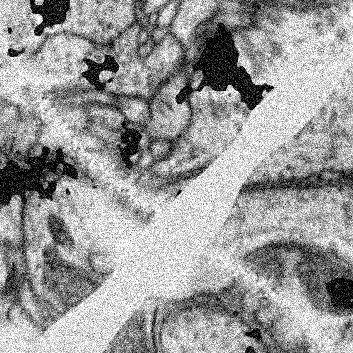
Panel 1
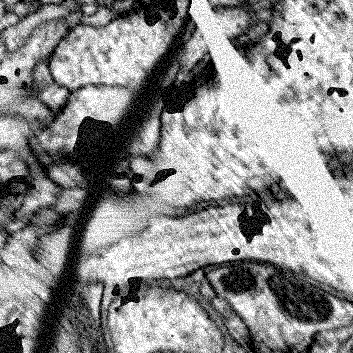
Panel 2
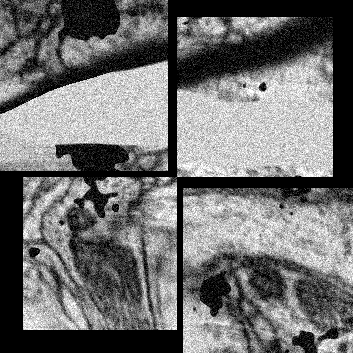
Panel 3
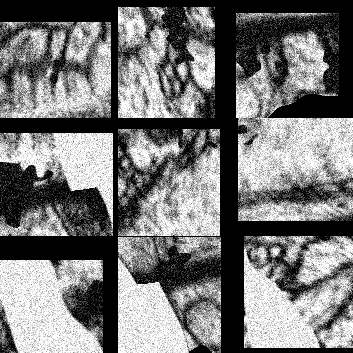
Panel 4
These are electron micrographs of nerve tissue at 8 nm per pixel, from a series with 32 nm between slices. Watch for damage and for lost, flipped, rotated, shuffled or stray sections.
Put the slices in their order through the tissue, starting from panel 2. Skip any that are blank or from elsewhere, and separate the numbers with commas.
2, 1, 3, 4

